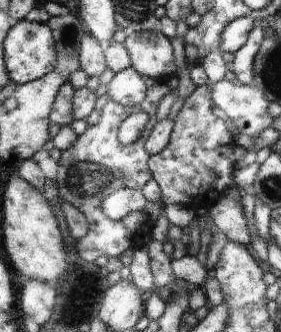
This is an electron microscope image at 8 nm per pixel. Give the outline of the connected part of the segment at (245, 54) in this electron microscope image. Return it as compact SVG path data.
M259 24L251 33L249 42L239 52L235 52L233 72L235 72L237 80L241 84L257 85L255 62L257 62L257 55L261 52L265 39L265 30Z

